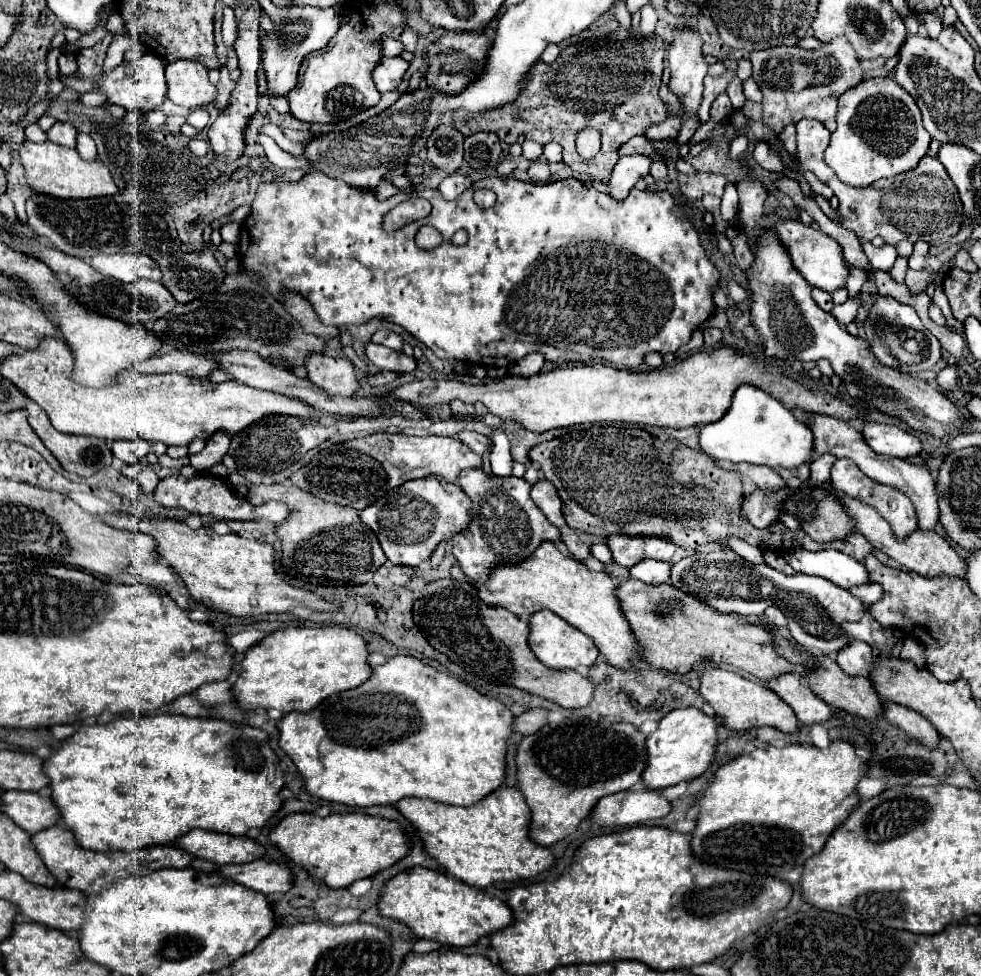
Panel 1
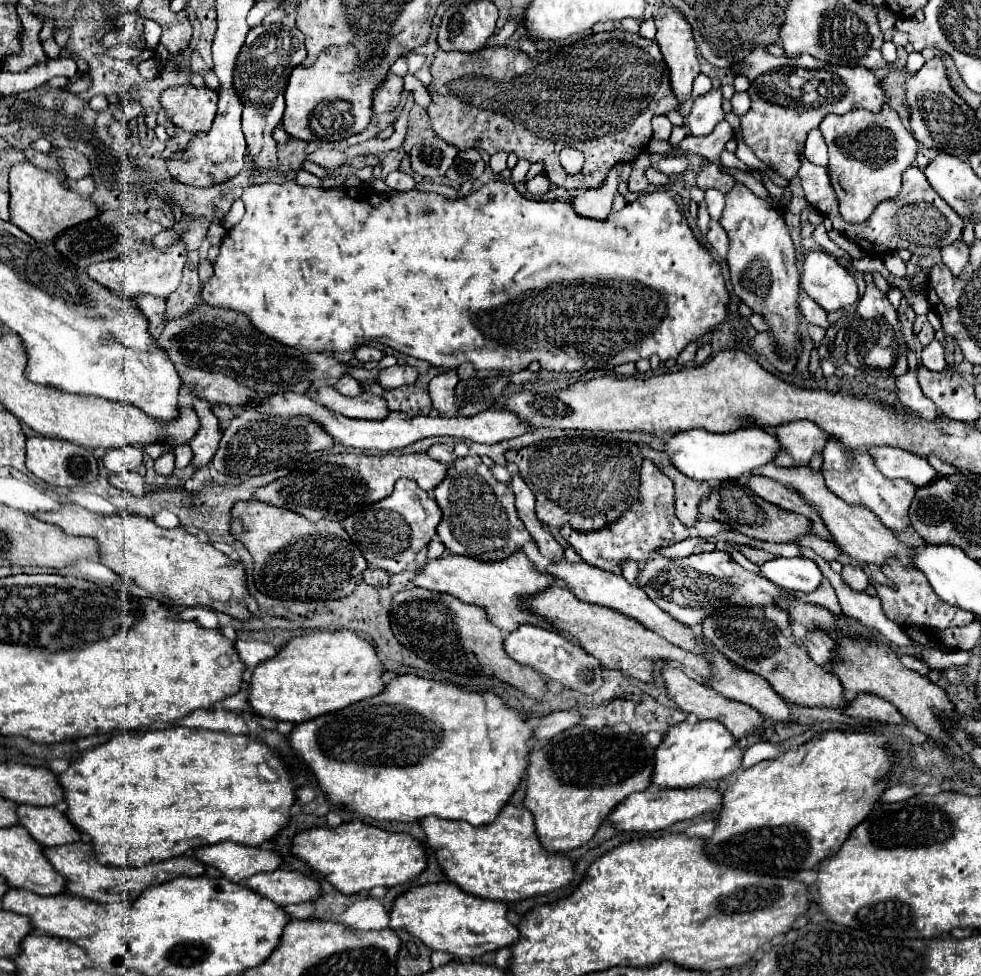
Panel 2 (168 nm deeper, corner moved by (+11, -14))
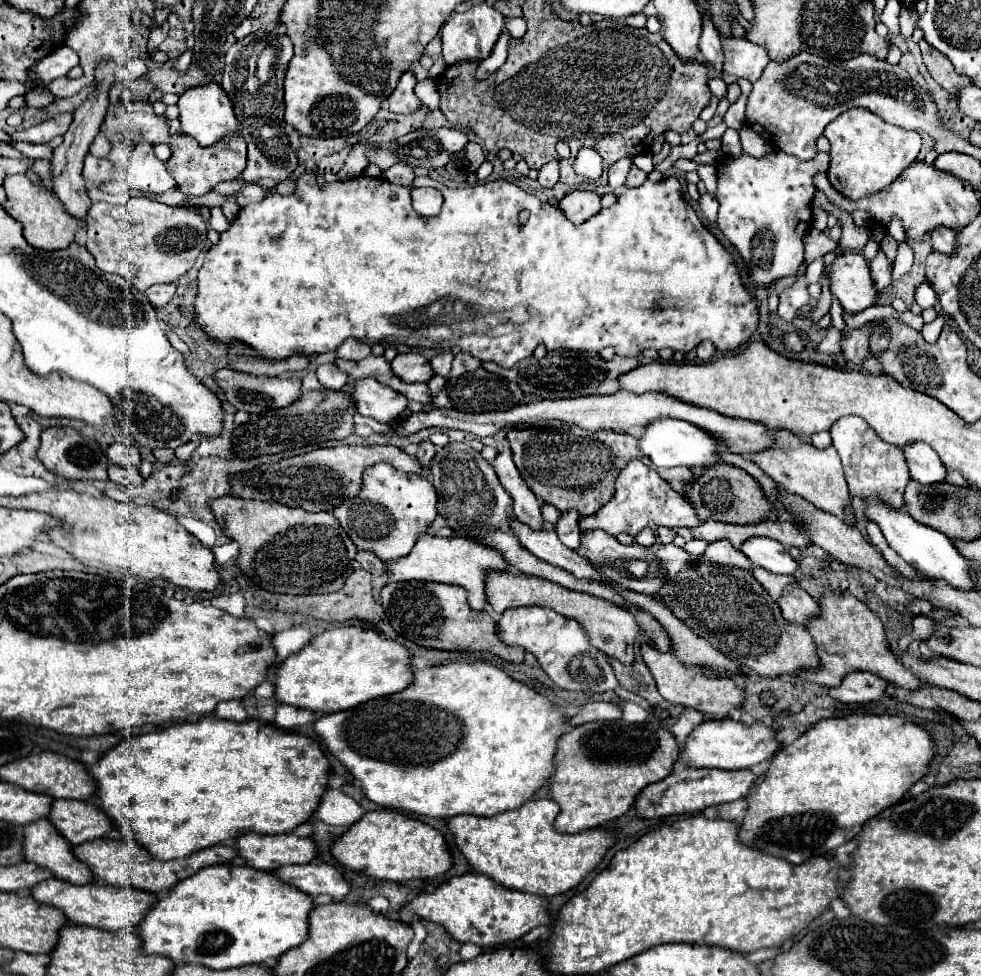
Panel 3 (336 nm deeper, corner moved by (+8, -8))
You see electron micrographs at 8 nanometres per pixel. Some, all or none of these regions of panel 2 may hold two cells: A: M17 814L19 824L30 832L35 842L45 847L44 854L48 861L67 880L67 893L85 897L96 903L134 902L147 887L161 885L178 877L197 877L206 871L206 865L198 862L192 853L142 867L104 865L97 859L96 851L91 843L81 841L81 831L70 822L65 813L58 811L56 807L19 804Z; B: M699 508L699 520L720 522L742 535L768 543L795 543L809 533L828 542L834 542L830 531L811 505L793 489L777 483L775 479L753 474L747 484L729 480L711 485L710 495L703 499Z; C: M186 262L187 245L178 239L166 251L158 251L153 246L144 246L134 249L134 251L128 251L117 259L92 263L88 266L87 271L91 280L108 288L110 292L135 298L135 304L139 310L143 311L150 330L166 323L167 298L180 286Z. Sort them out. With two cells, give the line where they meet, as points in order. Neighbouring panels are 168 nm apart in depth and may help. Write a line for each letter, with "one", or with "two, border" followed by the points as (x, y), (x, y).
A: two, border (80, 841), (77, 840), (45, 848)
B: two, border (747, 484), (755, 494), (767, 502), (805, 516), (810, 523), (810, 532)
C: two, border (134, 297), (141, 294), (154, 294), (166, 298)

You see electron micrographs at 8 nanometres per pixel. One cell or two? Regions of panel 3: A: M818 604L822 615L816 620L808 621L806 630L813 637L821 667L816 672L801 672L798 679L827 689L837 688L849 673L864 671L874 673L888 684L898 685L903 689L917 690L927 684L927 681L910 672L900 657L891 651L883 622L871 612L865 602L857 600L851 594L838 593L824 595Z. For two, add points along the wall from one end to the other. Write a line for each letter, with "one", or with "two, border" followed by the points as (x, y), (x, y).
A: one

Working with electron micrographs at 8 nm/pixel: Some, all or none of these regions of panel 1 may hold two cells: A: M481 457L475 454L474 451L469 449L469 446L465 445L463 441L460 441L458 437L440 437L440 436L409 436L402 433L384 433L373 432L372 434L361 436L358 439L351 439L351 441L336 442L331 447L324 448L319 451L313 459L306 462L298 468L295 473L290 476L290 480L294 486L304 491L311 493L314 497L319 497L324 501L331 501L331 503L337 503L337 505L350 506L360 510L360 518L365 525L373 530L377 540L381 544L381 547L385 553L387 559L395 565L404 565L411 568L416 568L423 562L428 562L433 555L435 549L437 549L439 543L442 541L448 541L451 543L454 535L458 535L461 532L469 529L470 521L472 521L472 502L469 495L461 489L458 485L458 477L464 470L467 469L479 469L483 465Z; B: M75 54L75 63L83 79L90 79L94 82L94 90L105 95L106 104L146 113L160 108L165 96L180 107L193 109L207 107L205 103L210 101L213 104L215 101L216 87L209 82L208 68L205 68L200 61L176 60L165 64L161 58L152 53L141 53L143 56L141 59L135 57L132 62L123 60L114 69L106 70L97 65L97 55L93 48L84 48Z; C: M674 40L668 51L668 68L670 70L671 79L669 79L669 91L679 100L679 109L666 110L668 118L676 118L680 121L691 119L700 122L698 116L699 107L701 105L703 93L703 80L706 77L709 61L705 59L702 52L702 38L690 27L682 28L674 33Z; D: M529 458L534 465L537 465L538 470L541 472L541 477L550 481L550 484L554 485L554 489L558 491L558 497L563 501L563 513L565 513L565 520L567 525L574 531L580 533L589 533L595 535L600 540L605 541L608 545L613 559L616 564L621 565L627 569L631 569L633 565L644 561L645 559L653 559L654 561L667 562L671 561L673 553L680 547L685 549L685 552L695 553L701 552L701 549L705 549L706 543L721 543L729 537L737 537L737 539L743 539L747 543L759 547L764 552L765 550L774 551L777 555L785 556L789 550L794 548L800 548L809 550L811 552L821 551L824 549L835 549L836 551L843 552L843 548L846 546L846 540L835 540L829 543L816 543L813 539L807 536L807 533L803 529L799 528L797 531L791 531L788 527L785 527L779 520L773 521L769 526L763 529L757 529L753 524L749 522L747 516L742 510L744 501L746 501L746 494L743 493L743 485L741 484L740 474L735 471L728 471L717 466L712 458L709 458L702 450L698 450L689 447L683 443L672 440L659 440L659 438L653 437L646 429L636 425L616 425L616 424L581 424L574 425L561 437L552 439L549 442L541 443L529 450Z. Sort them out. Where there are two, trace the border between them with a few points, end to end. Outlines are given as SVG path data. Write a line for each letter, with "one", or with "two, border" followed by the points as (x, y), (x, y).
A: two, border (457, 483), (446, 480), (437, 474), (412, 478), (392, 488), (375, 502), (360, 510)
B: two, border (166, 64), (164, 68), (167, 87), (166, 95)
C: one
D: two, border (604, 540), (614, 533), (624, 533), (628, 536), (660, 536), (667, 538), (677, 547)

